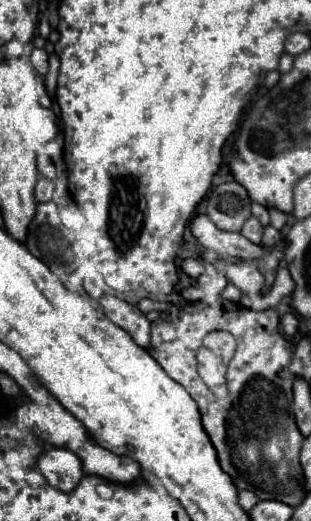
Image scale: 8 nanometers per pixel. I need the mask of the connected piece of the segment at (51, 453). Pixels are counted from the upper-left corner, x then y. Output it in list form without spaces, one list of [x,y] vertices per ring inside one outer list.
[[[46,447],[36,457],[36,469],[42,473],[46,485],[58,489],[58,491],[72,491],[74,485],[80,479],[80,459],[60,447]]]

